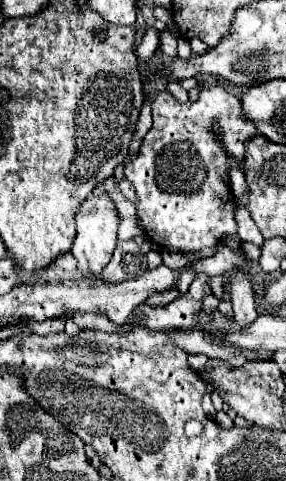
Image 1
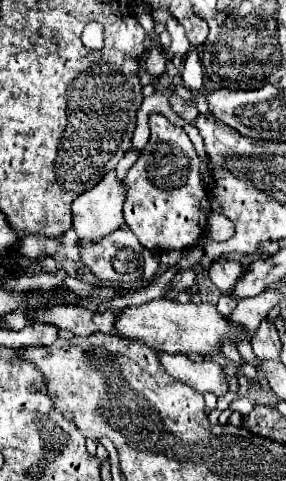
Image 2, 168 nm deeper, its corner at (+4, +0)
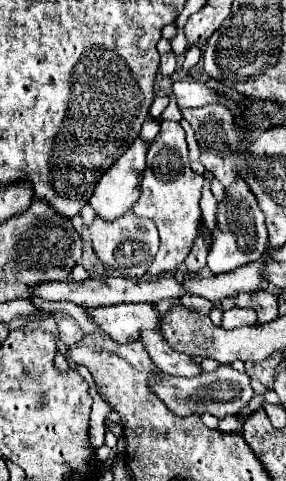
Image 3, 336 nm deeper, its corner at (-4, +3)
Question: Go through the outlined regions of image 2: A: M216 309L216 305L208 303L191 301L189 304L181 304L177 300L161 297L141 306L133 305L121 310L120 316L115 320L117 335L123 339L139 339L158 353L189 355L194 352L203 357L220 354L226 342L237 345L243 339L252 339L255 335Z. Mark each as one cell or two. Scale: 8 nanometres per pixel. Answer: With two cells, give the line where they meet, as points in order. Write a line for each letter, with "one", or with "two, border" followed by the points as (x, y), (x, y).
A: one

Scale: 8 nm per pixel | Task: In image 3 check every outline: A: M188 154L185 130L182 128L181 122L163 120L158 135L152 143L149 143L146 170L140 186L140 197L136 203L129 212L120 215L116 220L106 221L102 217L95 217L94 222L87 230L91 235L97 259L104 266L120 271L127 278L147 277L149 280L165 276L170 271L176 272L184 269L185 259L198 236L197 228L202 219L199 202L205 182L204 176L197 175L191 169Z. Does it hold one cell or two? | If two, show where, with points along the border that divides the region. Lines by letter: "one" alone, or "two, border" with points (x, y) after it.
A: two, border (131, 211), (149, 218), (158, 231), (158, 247), (152, 262), (145, 270), (145, 276)

